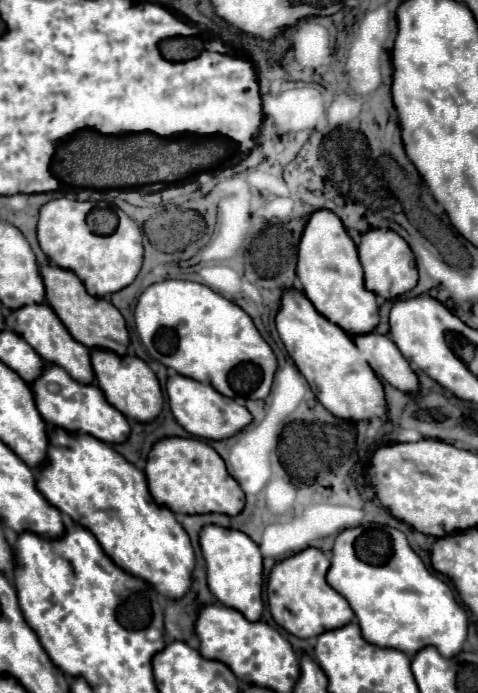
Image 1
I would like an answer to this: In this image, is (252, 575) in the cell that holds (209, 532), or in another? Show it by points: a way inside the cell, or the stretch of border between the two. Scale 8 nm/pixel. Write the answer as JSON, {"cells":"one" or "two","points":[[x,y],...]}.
{"cells":"one","points":[[245,544],[256,556]]}

